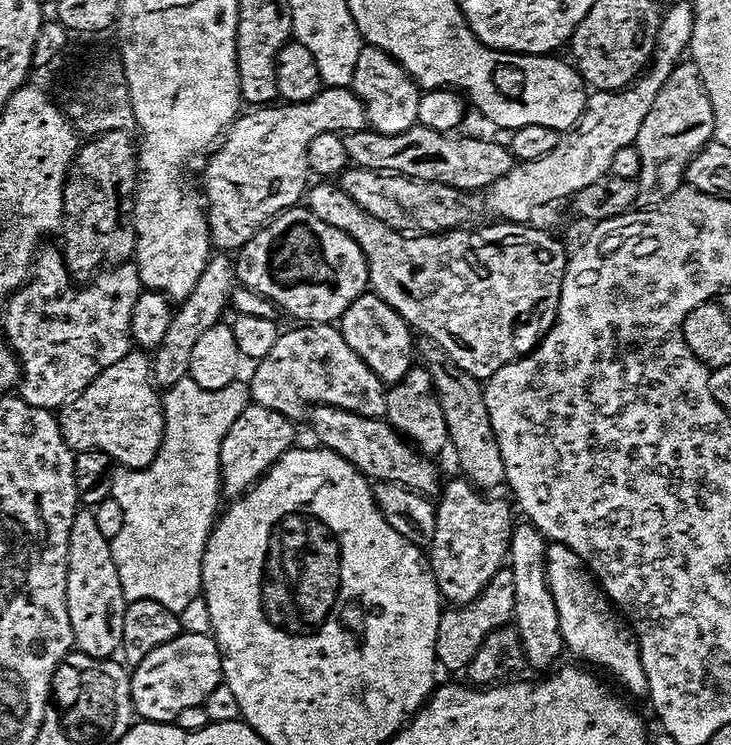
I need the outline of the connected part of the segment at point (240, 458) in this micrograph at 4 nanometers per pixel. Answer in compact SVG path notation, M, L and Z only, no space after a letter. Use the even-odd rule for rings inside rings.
M248 402L222 440L220 482L223 495L228 498L244 495L283 452L293 447L296 428L297 425L288 417L278 414L278 410L266 410L266 406Z

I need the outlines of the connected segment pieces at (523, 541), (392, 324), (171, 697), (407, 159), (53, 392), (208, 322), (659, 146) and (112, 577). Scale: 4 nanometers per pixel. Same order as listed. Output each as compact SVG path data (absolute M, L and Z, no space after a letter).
M517 523L513 527L512 538L508 541L508 556L510 557L510 567L514 574L514 610L512 611L512 620L514 621L516 633L520 635L520 650L527 667L529 664L532 668L548 668L544 670L552 670L557 667L556 659L562 654L565 655L566 649L564 639L560 633L558 606L554 606L554 594L548 585L548 575L544 565L546 537L532 523L523 523Z
M365 290L357 300L350 302L350 306L340 316L338 327L350 350L354 350L354 354L358 354L358 358L362 358L362 362L374 370L374 374L385 386L396 384L413 367L413 329L375 292Z
M181 631L170 642L158 646L158 650L150 650L142 662L131 669L132 710L140 720L153 720L155 724L171 724L182 714L182 710L190 710L203 705L205 698L222 683L220 670L220 647L209 634L198 634Z
M413 126L394 134L371 130L350 132L343 141L349 161L357 168L372 168L375 172L390 172L412 180L438 182L465 193L475 188L488 188L512 169L514 157L507 144L499 144L493 138L483 140L480 136L458 135Z
M41 247L34 261L34 275L25 280L17 292L3 305L4 332L9 348L16 353L20 365L18 395L30 406L59 410L73 400L106 366L122 359L133 347L130 318L138 295L135 263L125 262L101 270L83 286L77 286L68 274L64 253L59 247Z
M213 255L208 261L206 270L202 270L202 278L198 278L198 286L190 292L187 299L181 301L173 311L170 326L166 326L166 334L162 342L151 353L150 367L152 370L152 382L157 389L167 390L174 386L180 379L188 376L190 370L190 353L194 351L194 345L198 338L210 326L221 323L220 316L230 304L230 297L234 287L234 264L231 259L224 256Z
M682 60L662 84L650 112L638 128L635 145L640 162L636 179L636 204L639 207L656 207L683 185L685 167L694 153L713 139L713 126L713 107L700 71L691 60Z
M92 510L77 511L70 526L66 606L70 614L72 639L79 651L99 660L115 657L120 652L126 601L122 582L118 582L118 566L114 566L111 543L102 530L98 530L96 513Z

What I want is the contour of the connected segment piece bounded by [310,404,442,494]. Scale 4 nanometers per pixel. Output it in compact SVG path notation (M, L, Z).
M321 404L319 406L313 407L310 412L310 420L312 416L312 428L316 431L316 436L321 445L323 447L329 448L331 452L337 452L342 458L346 458L346 462L350 462L359 472L363 472L365 476L368 477L369 481L375 482L377 480L389 480L390 482L398 482L402 486L406 486L407 488L413 488L415 492L422 492L425 494L432 494L437 491L441 487L442 479L440 480L440 472L435 468L433 461L429 459L429 457L421 454L405 437L401 436L399 432L396 431L395 428L392 427L391 424L388 423L387 419L377 418L374 416L359 416L356 412L347 412L346 410L342 410L341 408L331 408L330 406L326 406L325 404Z

